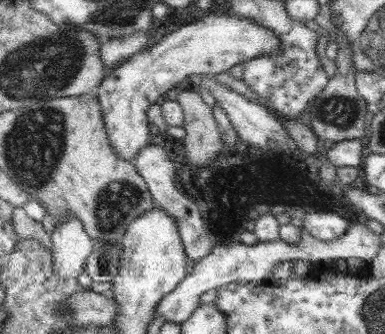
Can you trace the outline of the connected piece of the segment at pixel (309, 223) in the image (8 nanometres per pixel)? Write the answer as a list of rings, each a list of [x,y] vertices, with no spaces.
[[[312,210],[304,214],[302,228],[320,241],[336,239],[346,232],[349,224],[333,212]]]

